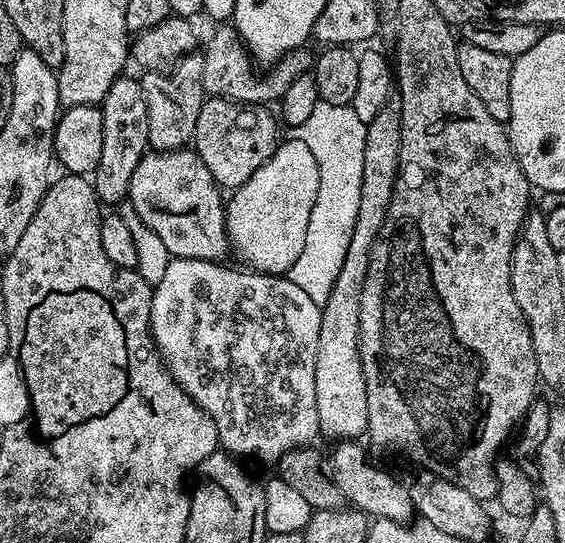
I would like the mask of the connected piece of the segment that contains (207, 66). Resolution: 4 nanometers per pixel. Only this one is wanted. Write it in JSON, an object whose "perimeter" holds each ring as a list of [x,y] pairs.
{"perimeter":[[[220,26],[216,33],[208,40],[208,45],[202,48],[204,61],[202,62],[202,78],[200,85],[209,97],[217,96],[223,100],[237,100],[239,104],[263,105],[264,100],[279,101],[282,94],[286,94],[286,86],[294,82],[294,78],[305,75],[310,68],[310,56],[307,51],[297,50],[287,52],[282,59],[267,69],[268,72],[261,80],[256,80],[257,69],[250,59],[247,48],[240,40],[240,35],[231,26]]]}

